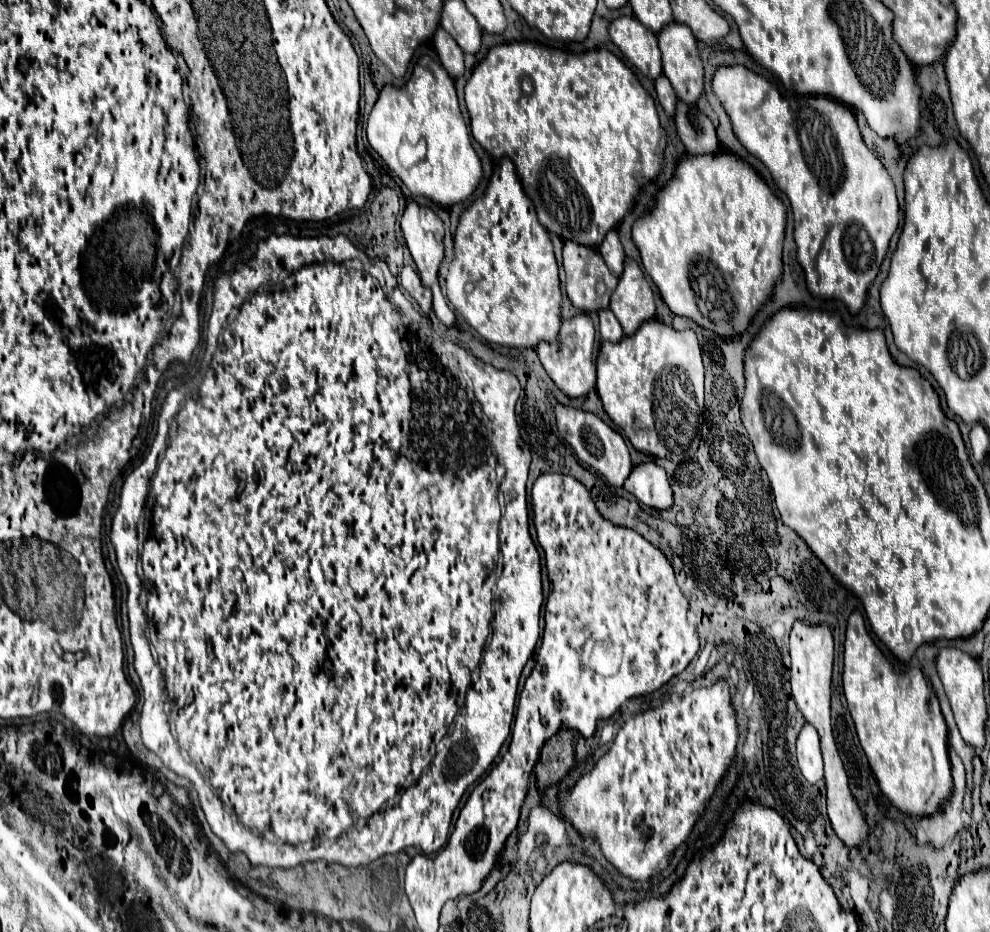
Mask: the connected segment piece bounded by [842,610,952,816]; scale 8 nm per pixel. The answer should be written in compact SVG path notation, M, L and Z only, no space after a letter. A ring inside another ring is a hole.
M854 610L848 618L846 628L846 642L844 642L844 696L848 700L850 716L856 724L856 732L860 738L860 744L868 756L870 768L880 784L880 790L884 796L898 806L908 816L928 816L940 810L940 806L948 800L952 792L952 776L950 776L950 758L948 758L948 728L940 710L940 702L932 688L926 684L926 678L920 670L908 670L900 672L894 670L890 660L880 652L880 648L870 638L862 614ZM934 750L946 750L946 758L936 758ZM946 760L946 766L936 766L938 762Z

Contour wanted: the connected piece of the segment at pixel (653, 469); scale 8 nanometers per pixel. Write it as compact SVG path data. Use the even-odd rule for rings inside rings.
M654 462L636 466L628 476L628 480L624 482L624 488L632 496L636 496L642 504L656 510L666 510L674 504L668 476L664 468L660 468Z

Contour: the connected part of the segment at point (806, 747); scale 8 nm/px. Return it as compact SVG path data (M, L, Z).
M806 724L802 728L802 732L798 736L798 744L796 744L796 756L798 756L800 770L812 786L818 786L824 782L824 758L820 756L818 738L820 736L818 736L816 728Z

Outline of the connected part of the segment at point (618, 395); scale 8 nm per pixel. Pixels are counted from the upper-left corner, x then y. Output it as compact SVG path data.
M652 318L634 336L624 336L620 342L602 342L596 378L606 414L636 450L678 464L696 456L704 422L704 364L692 330L678 332Z

